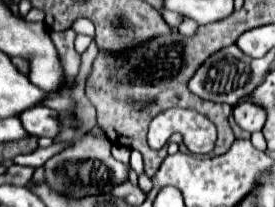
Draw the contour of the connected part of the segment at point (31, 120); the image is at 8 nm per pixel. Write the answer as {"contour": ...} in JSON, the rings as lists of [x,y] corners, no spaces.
{"contour":[[[35,106],[33,110],[27,110],[23,112],[21,116],[21,122],[23,122],[23,128],[31,134],[31,136],[45,136],[45,138],[51,138],[55,140],[61,132],[61,116],[47,108],[47,106]]]}

